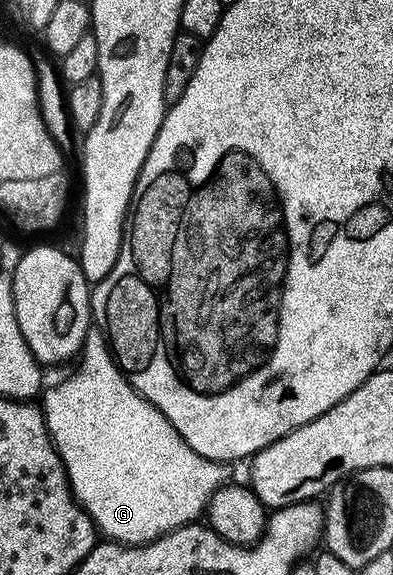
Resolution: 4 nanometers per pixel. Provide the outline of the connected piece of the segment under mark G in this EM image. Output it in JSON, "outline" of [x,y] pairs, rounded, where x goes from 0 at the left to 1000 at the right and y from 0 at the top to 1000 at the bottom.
{"outline":[[[232,569],[229,576],[221,577],[219,593],[209,597],[206,626],[209,635],[170,661],[158,661],[150,668],[132,670],[130,675],[125,670],[104,683],[102,708],[107,723],[117,730],[117,739],[127,750],[127,760],[137,770],[137,781],[153,790],[158,809],[168,814],[168,830],[178,833],[178,849],[188,854],[188,864],[198,868],[209,885],[237,901],[242,920],[270,939],[295,939],[305,946],[374,946],[397,936],[407,936],[420,925],[466,918],[471,911],[501,906],[522,892],[524,875],[534,871],[537,859],[588,833],[588,809],[560,800],[524,800],[499,790],[499,783],[489,783],[489,776],[478,776],[478,769],[468,769],[468,762],[458,762],[448,741],[438,741],[438,734],[427,734],[427,727],[417,727],[417,720],[407,720],[407,713],[397,713],[397,706],[387,706],[387,699],[369,696],[331,670],[328,659],[321,649],[310,645],[303,628],[295,624],[257,569]]]}

